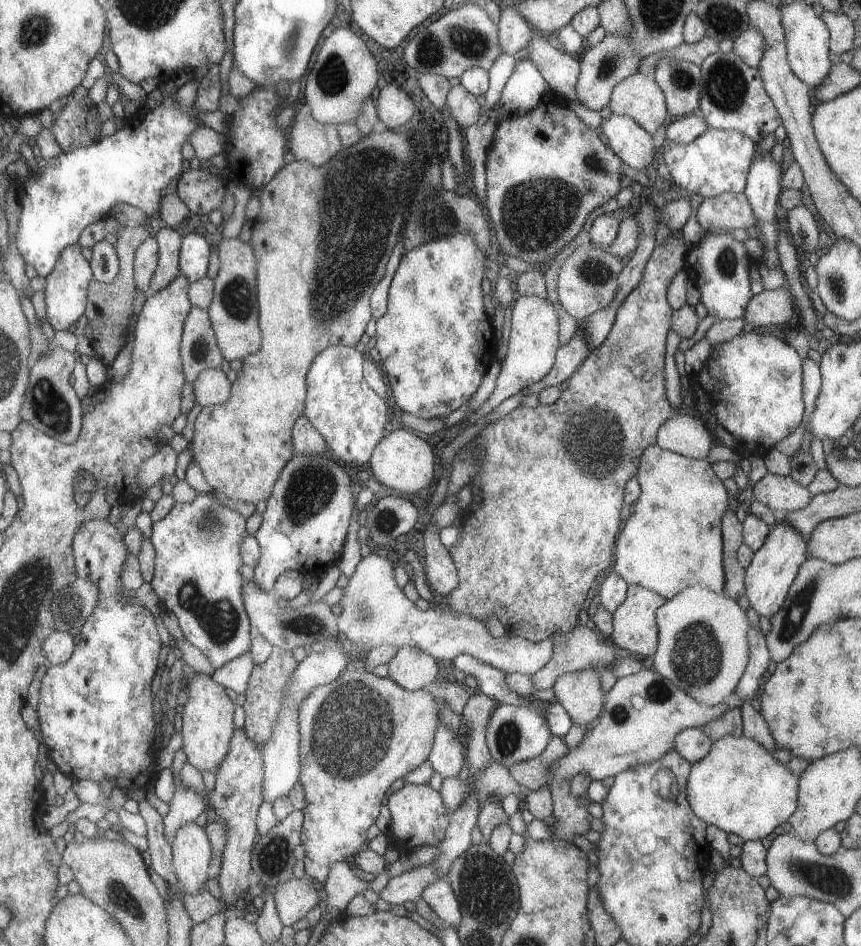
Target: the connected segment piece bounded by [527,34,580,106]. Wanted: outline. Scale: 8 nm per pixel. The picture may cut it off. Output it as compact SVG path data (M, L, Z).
M533 34L533 41L529 42L527 50L529 60L547 82L551 93L558 94L567 102L571 100L575 106L578 102L575 96L575 82L579 75L579 59L555 50L537 34Z

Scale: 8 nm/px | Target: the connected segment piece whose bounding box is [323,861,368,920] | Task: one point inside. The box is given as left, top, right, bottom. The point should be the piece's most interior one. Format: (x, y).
(343, 885)

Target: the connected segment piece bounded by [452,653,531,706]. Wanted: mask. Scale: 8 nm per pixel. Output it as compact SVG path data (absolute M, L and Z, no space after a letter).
M468 653L459 654L457 658L453 658L452 663L465 675L476 677L480 691L491 696L499 704L531 706L531 702L527 698L521 697L507 688L507 682L505 682L507 673L503 670L482 662Z

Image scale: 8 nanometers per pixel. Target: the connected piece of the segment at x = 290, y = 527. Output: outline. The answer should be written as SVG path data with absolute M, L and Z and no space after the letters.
M330 452L295 454L291 461L285 464L263 513L263 521L255 534L261 546L261 558L254 570L254 580L261 590L274 592L277 580L289 570L321 576L327 568L337 565L349 534L349 524L353 521L353 508L357 504L357 497L353 498L351 492L352 480L353 470L339 462Z

